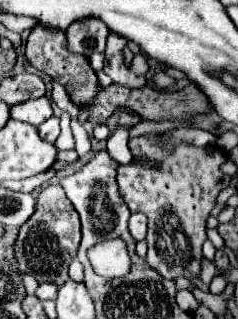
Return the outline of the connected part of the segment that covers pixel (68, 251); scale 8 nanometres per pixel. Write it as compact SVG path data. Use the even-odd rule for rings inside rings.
M50 184L38 194L36 210L28 218L28 222L20 228L16 240L16 258L18 270L34 276L38 282L50 282L62 286L68 282L68 266L76 258L76 250L80 244L80 218L72 208L72 202L64 196L60 184Z

